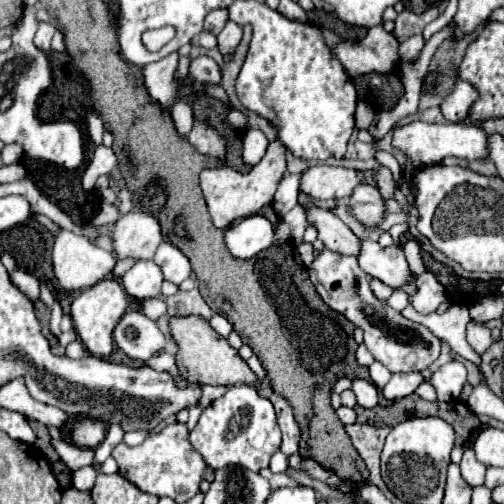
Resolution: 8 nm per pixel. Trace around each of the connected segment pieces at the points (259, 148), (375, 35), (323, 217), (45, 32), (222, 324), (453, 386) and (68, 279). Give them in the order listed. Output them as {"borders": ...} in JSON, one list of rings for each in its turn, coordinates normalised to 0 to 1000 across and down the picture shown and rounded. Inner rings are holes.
{"borders":[[[[492,258],[484,270],[484,302],[480,302],[480,317],[492,329],[504,329],[516,321],[516,313],[528,306],[532,294],[532,278],[516,258]]],[[[758,52],[734,56],[726,75],[679,79],[655,95],[694,155],[734,143],[774,143],[790,127],[790,79]]],[[[611,413],[611,444],[631,452],[631,472],[647,492],[663,500],[679,500],[698,508],[702,492],[710,492],[710,476],[702,476],[702,460],[659,421],[639,413]]],[[[79,44],[75,48],[75,60],[71,60],[71,71],[67,71],[67,91],[95,103],[99,99],[99,79],[111,63],[111,52],[99,48],[99,44]]],[[[425,623],[425,627],[417,631],[417,647],[421,647],[437,667],[444,667],[444,671],[452,671],[452,663],[460,659],[460,643],[456,643],[440,623]]],[[[897,714],[881,726],[873,726],[865,738],[837,746],[837,758],[849,758],[865,770],[869,778],[869,794],[885,798],[885,794],[909,794],[921,762],[925,762],[925,730],[917,718]]],[[[119,452],[107,468],[107,500],[103,500],[103,520],[107,520],[107,544],[127,575],[159,575],[159,571],[179,571],[190,560],[206,556],[214,544],[222,544],[222,532],[230,524],[230,512],[183,484],[171,468],[151,464],[143,456]]]]}

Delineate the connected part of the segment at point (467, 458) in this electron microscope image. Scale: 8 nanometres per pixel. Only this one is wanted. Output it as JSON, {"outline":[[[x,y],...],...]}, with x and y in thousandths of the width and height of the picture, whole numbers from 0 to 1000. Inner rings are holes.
{"outline":[[[921,893],[921,905],[913,913],[913,937],[917,937],[917,948],[940,968],[940,964],[956,964],[960,960],[960,937],[964,937],[964,925],[956,917],[948,917],[940,893]]]}

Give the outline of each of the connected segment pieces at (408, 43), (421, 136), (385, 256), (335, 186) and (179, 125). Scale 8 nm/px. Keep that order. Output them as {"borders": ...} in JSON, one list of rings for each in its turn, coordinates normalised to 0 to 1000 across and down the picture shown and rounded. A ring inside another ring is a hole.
{"borders":[[[[833,67],[813,71],[810,79],[802,79],[802,83],[794,87],[794,115],[798,115],[798,119],[817,119],[817,115],[825,115],[829,103],[837,99],[837,91],[841,91],[841,79],[837,79]]],[[[821,242],[810,250],[798,250],[782,262],[782,290],[802,298],[806,310],[817,313],[821,329],[833,325],[865,325],[885,310],[917,313],[929,321],[956,321],[972,313],[972,290],[968,290],[968,262],[960,262],[948,250],[925,246],[925,242],[889,242],[889,246],[849,246],[849,242]]],[[[714,472],[714,504],[706,508],[714,532],[730,540],[738,552],[758,556],[762,563],[810,579],[810,587],[821,587],[821,563],[806,567],[813,532],[806,520],[802,500],[790,488],[758,492],[750,480],[738,480],[730,472]]],[[[627,325],[611,329],[595,349],[595,381],[623,397],[683,393],[718,361],[714,337]]],[[[357,198],[357,202],[345,210],[345,218],[341,218],[341,238],[345,238],[349,262],[353,262],[361,274],[369,274],[369,270],[377,266],[381,246],[385,246],[385,230],[381,230],[377,210],[373,210],[365,198]]]]}

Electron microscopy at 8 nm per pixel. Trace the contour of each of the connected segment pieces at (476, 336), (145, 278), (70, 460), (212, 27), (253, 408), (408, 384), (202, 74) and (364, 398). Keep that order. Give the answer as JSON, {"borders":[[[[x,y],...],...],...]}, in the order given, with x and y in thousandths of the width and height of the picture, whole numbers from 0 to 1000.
{"borders":[[[[933,635],[929,647],[925,647],[925,671],[929,671],[929,683],[948,698],[964,698],[964,690],[976,683],[976,667],[972,667],[972,655],[948,639],[948,635]]],[[[274,516],[246,548],[242,548],[242,567],[246,575],[270,591],[270,595],[290,595],[317,587],[321,571],[321,536],[310,520],[302,516]]],[[[103,873],[103,885],[115,897],[115,905],[123,909],[123,917],[143,933],[155,933],[163,925],[179,925],[187,913],[187,897],[179,889],[147,885],[131,873]]],[[[425,20],[425,24],[417,24],[413,32],[409,32],[409,40],[405,40],[405,60],[409,63],[421,63],[421,67],[433,67],[433,63],[440,63],[440,48],[448,48],[448,40],[452,40],[452,20]]],[[[460,766],[405,813],[377,857],[377,877],[425,933],[472,921],[500,937],[516,937],[520,929],[532,929],[536,909],[556,889],[556,849],[548,841],[544,806],[496,766]]],[[[810,738],[810,742],[778,742],[774,758],[762,766],[758,782],[770,794],[786,794],[786,790],[802,790],[821,782],[821,774],[829,770],[829,738]]],[[[397,111],[397,115],[381,119],[377,151],[393,167],[433,167],[437,155],[440,155],[437,131],[421,115],[413,115],[413,111]]],[[[698,754],[698,778],[706,782],[706,794],[722,810],[742,810],[750,802],[750,774],[730,754]]]]}

